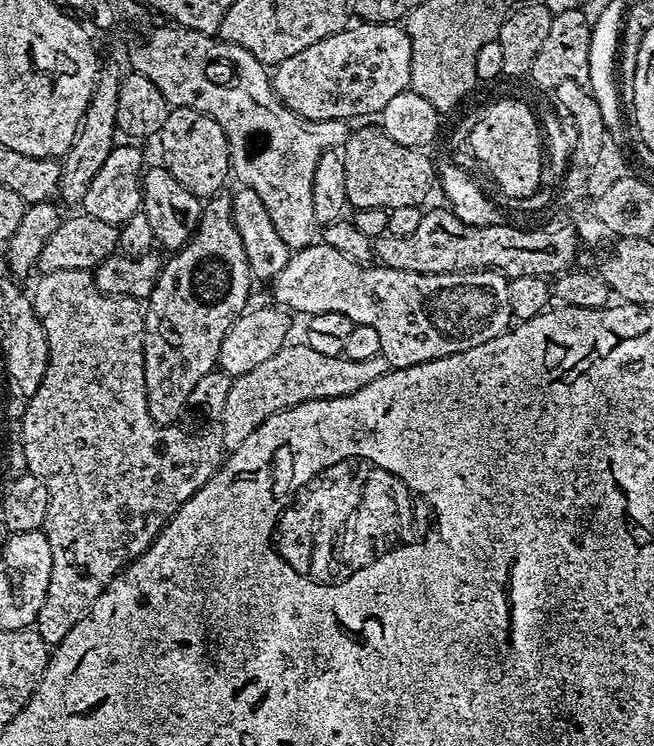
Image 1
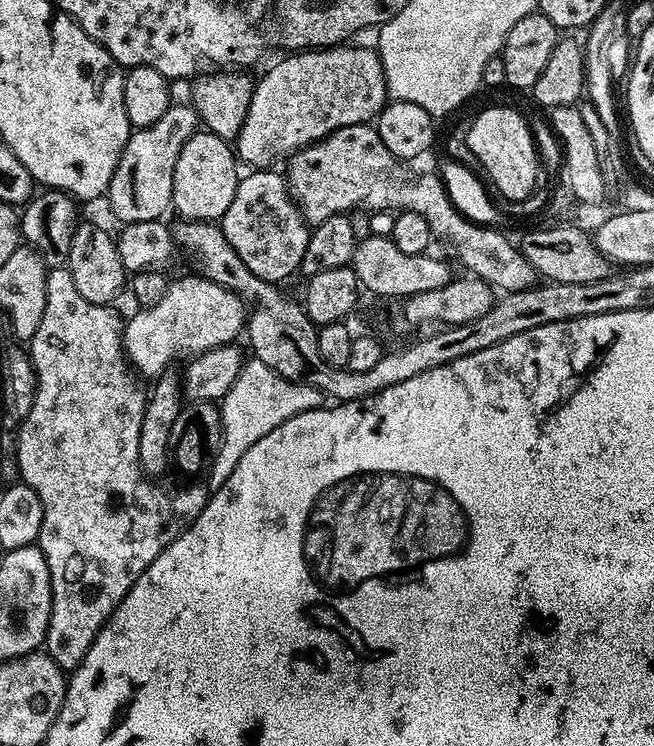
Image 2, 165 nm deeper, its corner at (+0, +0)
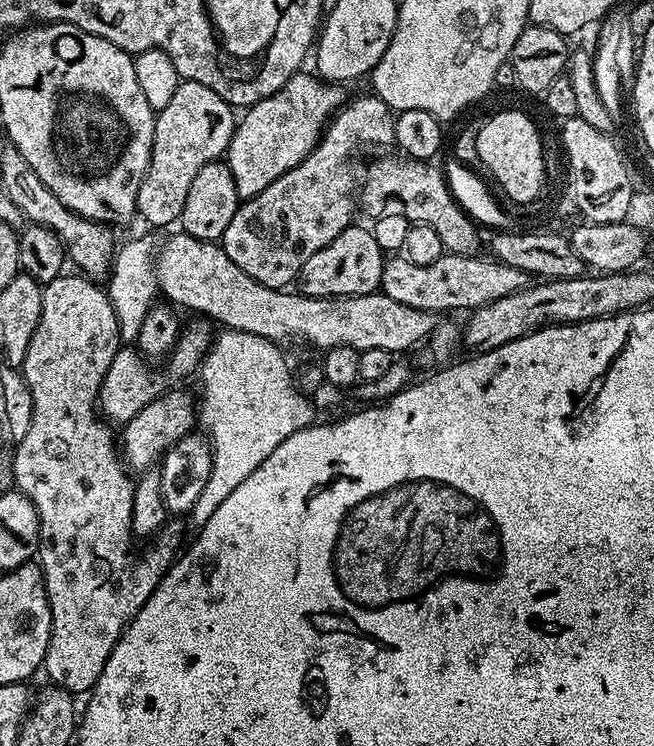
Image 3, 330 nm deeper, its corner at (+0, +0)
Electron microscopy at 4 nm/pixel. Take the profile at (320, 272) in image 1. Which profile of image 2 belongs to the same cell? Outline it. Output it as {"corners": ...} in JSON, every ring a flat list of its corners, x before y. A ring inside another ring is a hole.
{"corners":[[185,275,181,280,176,280,173,284,169,283,154,303,137,309,138,312,129,321,127,319,123,325,125,356,135,369,140,368,150,376,163,373,168,366,166,364,170,363,179,352,199,354,222,344,233,343,237,339,235,336,239,332,241,335,245,331,246,311,244,312,244,306,246,307,246,304,239,295,221,285,216,285,213,281,205,280,203,276]]}

